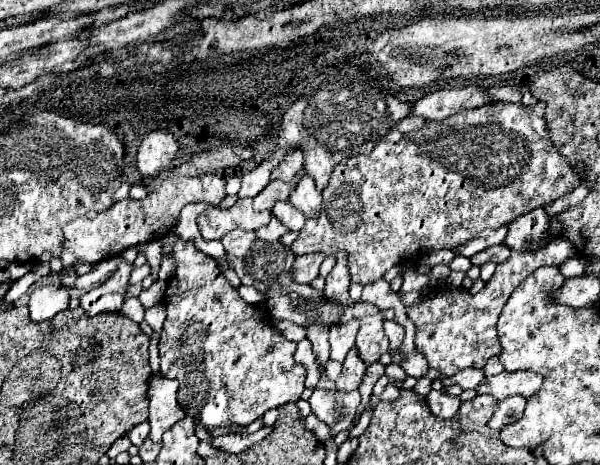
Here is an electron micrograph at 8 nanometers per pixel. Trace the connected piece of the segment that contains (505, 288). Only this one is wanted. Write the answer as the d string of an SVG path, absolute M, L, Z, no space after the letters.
M553 238L553 242L535 252L511 252L509 260L497 264L495 274L491 280L487 280L479 294L471 294L463 288L441 288L433 298L425 298L421 304L407 308L407 316L417 328L417 350L427 358L429 366L439 370L443 376L453 376L469 366L483 368L491 356L501 354L501 342L495 324L513 288L517 288L533 270L541 266L559 266L575 254L577 248L571 242L565 238Z

